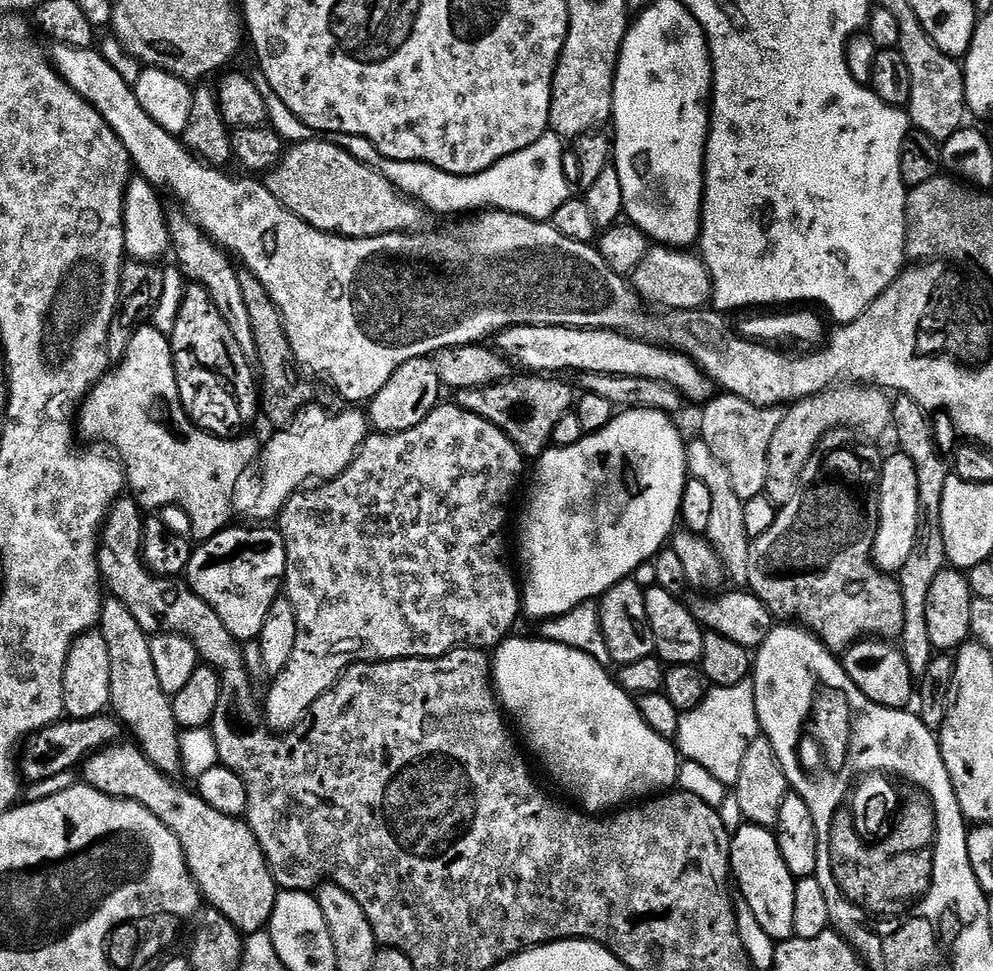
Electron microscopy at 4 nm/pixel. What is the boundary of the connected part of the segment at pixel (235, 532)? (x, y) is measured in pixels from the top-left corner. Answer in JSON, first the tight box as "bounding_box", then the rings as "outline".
{"bounding_box":[186,526,286,642],"outline":[[[229,526],[223,532],[214,534],[214,538],[203,541],[193,551],[188,563],[186,583],[198,598],[202,598],[210,605],[214,614],[218,614],[218,618],[222,618],[222,626],[226,626],[226,630],[234,639],[238,642],[255,641],[262,630],[262,622],[266,622],[266,614],[270,614],[270,606],[281,595],[284,587],[286,542],[282,534],[272,526],[236,527]]]}

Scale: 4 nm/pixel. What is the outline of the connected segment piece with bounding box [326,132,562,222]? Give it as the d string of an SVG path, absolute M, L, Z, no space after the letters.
M329 132L326 139L338 150L346 150L367 168L383 174L395 186L397 192L416 201L429 213L441 212L448 216L451 212L475 214L481 210L513 212L515 216L529 216L532 220L551 221L552 215L562 203L560 196L560 147L562 141L555 134L545 134L526 150L502 158L494 166L473 176L455 176L438 170L417 160L391 160L366 138L351 136L341 132Z

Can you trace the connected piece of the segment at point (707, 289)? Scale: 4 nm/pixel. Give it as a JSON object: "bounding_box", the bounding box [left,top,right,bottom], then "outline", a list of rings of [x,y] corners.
{"bounding_box":[630,246,712,312],"outline":[[[667,246],[649,247],[646,258],[642,258],[638,270],[630,277],[630,283],[641,301],[649,305],[657,304],[652,306],[673,312],[695,312],[703,309],[703,304],[707,305],[712,299],[712,276],[703,259],[696,254],[691,256],[690,253],[688,250]]]}

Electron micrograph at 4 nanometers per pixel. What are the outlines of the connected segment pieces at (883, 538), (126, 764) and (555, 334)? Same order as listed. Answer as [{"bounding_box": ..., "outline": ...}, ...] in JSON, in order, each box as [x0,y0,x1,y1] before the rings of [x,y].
[{"bounding_box":[872,450,920,574],"outline":[[[899,450],[887,461],[883,461],[880,470],[880,490],[878,502],[878,530],[872,547],[872,559],[877,568],[889,574],[898,574],[910,558],[916,540],[920,537],[920,495],[918,494],[918,474],[914,462],[906,453]]]},{"bounding_box":[82,742,278,934],"outline":[[[117,742],[111,746],[105,746],[93,756],[88,757],[82,765],[83,783],[107,796],[113,796],[119,800],[133,800],[146,806],[146,810],[156,815],[178,838],[184,851],[188,873],[196,881],[201,897],[211,907],[217,908],[242,934],[265,931],[268,919],[272,917],[272,907],[276,904],[278,885],[247,823],[235,816],[218,814],[218,810],[211,808],[195,791],[186,792],[178,785],[172,784],[173,777],[169,773],[158,771],[144,757],[144,753],[135,743],[124,743]]]},{"bounding_box":[494,324,714,402],"outline":[[[521,324],[519,328],[505,328],[494,337],[495,351],[513,365],[521,364],[521,369],[532,374],[562,374],[558,372],[597,372],[611,376],[629,376],[630,378],[650,378],[669,384],[684,395],[685,401],[700,400],[708,402],[713,399],[714,381],[691,356],[682,352],[674,352],[671,348],[659,348],[656,344],[647,344],[644,340],[635,340],[625,336],[623,332],[611,332],[605,328],[567,328],[553,324]]]}]

